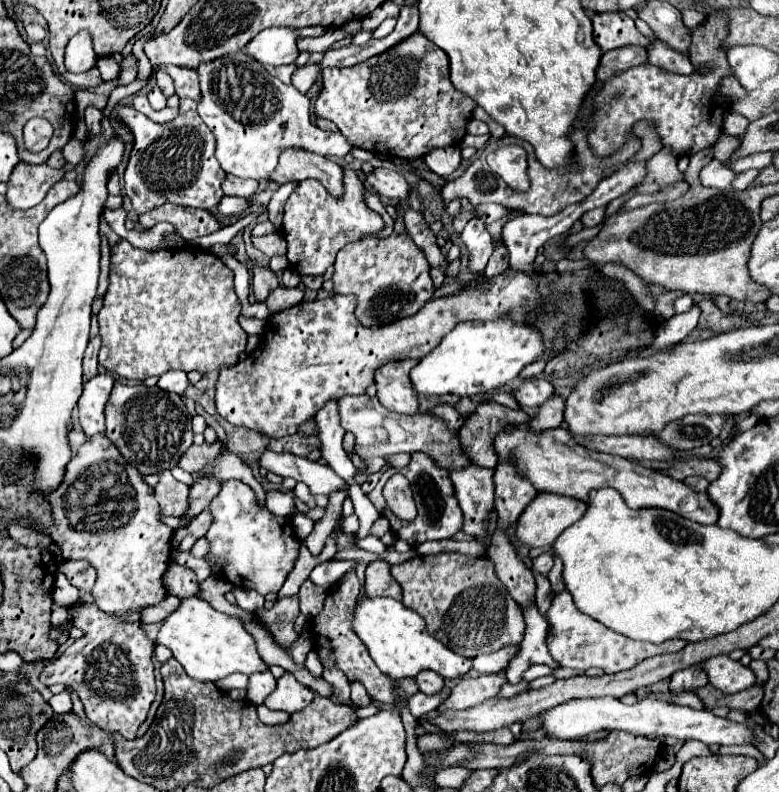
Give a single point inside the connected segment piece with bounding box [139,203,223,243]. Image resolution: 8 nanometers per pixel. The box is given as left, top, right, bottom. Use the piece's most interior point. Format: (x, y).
(191, 223)

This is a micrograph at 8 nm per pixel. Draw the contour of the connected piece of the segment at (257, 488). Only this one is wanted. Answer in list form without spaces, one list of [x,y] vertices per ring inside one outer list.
[[[229,449],[221,451],[205,469],[197,471],[191,475],[193,477],[193,483],[205,479],[205,477],[217,477],[217,479],[239,479],[247,485],[253,487],[253,491],[259,495],[259,501],[265,503],[265,491],[261,487],[261,483],[255,479],[253,475],[253,467],[243,461],[239,455],[231,453]]]

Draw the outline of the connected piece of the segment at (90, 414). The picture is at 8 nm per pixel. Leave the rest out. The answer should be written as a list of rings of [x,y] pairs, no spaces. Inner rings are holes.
[[[97,373],[85,383],[85,389],[77,407],[79,407],[79,421],[87,437],[105,431],[103,407],[105,407],[105,401],[109,399],[113,381],[115,379],[111,375]]]

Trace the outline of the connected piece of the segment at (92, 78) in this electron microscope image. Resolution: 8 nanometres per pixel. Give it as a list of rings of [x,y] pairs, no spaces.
[[[89,71],[85,73],[83,77],[65,77],[65,81],[73,83],[75,87],[93,87],[93,85],[99,85],[101,83],[101,77],[99,77],[99,71]]]

